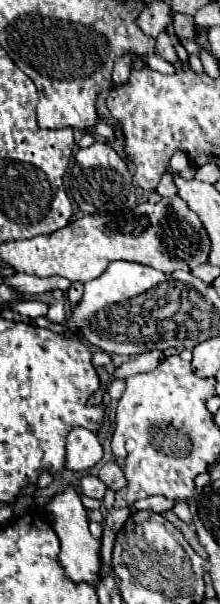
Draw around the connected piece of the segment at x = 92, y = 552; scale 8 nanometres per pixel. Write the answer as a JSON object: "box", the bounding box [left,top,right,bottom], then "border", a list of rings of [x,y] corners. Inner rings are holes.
{"box":[44,486,100,586],"border":[[[68,486],[62,494],[56,494],[50,500],[50,504],[44,506],[44,510],[48,512],[52,520],[52,528],[56,530],[60,538],[58,558],[60,558],[66,578],[70,578],[72,582],[88,582],[96,586],[100,582],[100,540],[96,540],[88,530],[86,508],[82,506],[78,492],[72,486]]]}

